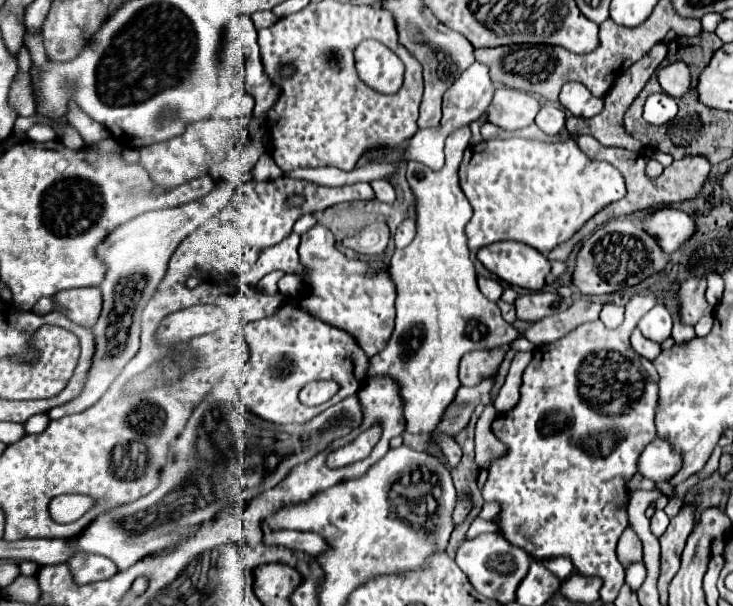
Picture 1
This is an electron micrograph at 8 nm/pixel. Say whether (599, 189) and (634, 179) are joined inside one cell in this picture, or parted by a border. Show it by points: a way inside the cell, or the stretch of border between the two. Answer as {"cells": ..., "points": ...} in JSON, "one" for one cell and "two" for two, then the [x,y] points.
{"cells":"two","points":[[572,237],[593,215],[603,210],[603,207],[622,199],[626,195],[625,180],[621,172],[606,161],[589,159],[580,150],[576,140]]}

